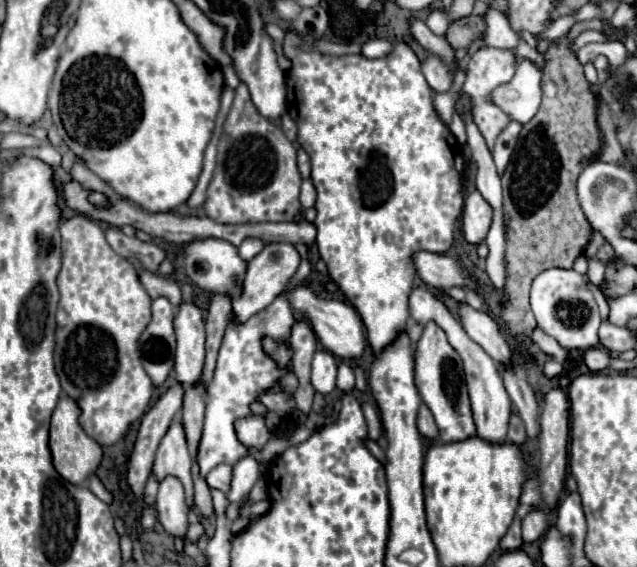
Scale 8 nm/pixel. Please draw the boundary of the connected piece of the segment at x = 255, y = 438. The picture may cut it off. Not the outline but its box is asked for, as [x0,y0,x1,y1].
[236,415,270,447]

